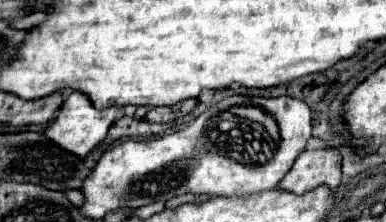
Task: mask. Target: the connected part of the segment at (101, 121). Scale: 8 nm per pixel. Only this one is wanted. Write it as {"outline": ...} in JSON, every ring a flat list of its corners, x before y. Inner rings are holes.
{"outline":[[72,90,72,92,64,98,64,104,62,104,56,120,52,122,52,126,46,130,46,136,48,136,52,142,56,142,58,146,68,148,68,152,74,152,76,156,84,158,94,146,98,146,98,144,106,138,110,126,112,126,116,120,120,120,122,116,124,116,124,108,110,106,110,108,98,110,98,108,94,108,94,104,88,100,88,96,86,96,84,92]]}

